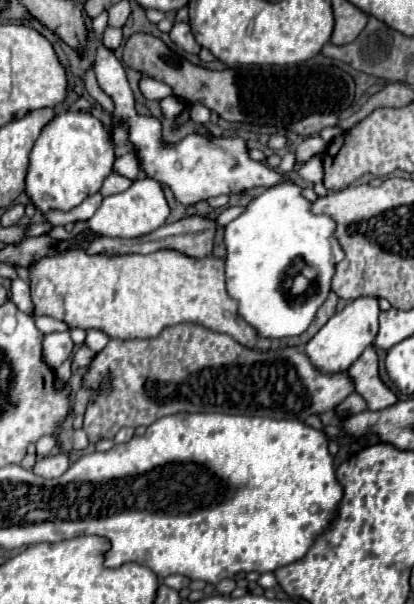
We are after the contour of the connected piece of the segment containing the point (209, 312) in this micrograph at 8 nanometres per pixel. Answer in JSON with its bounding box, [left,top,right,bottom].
[29,236,337,350]

